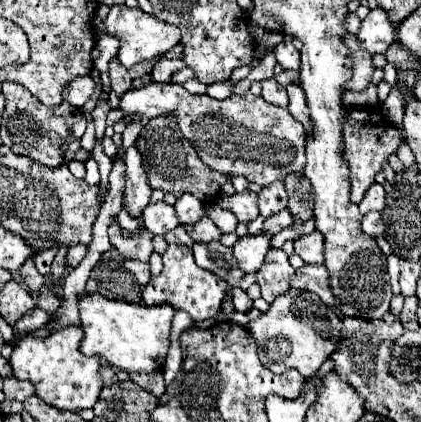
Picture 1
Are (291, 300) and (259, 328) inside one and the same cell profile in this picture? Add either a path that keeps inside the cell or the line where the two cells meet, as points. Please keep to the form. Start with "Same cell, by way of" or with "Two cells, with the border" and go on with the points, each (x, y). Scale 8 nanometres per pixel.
Same cell, by way of (274, 312)

